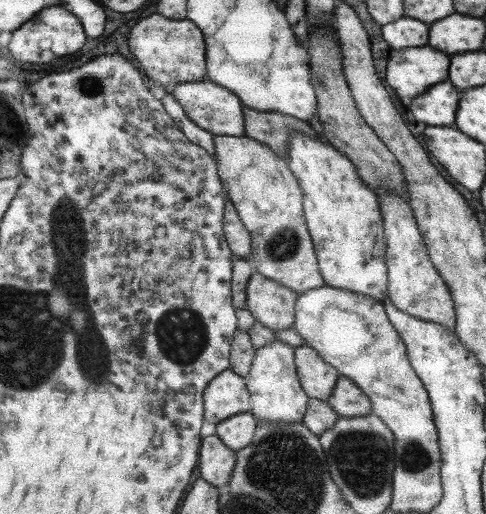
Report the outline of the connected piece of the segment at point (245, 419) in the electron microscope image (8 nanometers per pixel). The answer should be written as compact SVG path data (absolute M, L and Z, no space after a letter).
M250 411L225 419L217 426L216 435L234 451L242 450L254 441L258 420Z

